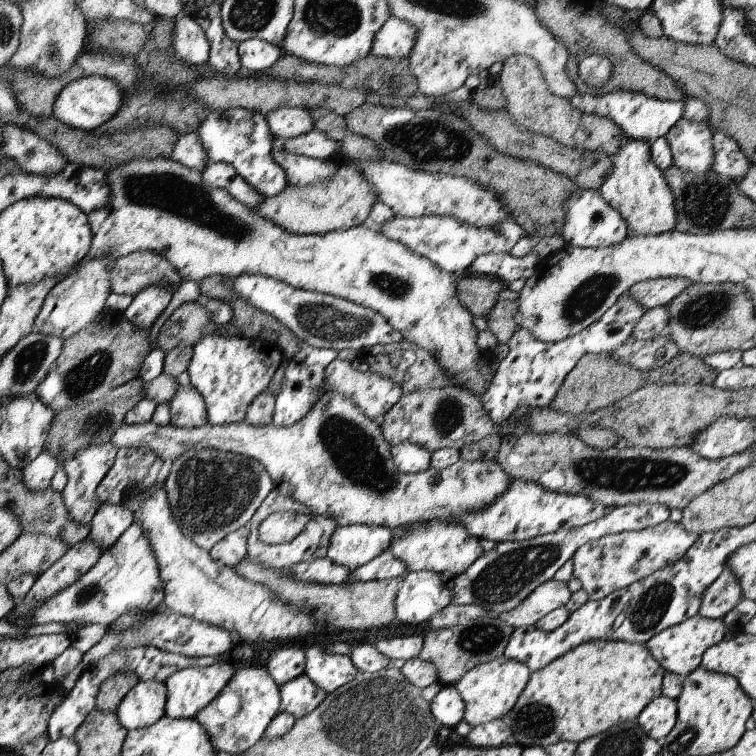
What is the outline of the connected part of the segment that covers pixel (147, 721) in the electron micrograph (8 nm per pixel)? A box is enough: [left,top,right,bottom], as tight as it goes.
[116,680,167,731]

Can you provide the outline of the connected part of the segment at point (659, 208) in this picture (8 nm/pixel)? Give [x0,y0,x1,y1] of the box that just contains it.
[599,139,676,236]

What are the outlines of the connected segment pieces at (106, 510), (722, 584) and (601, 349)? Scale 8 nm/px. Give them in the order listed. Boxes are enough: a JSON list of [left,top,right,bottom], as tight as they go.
[[88,503,135,552],[699,567,742,620],[480,294,646,424]]

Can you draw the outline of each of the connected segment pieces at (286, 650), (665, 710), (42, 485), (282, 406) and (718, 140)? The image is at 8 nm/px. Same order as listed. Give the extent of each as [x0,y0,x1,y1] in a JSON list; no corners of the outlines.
[[264,644,306,686],[637,695,677,742],[22,451,58,492],[272,345,338,427],[712,131,753,181]]

